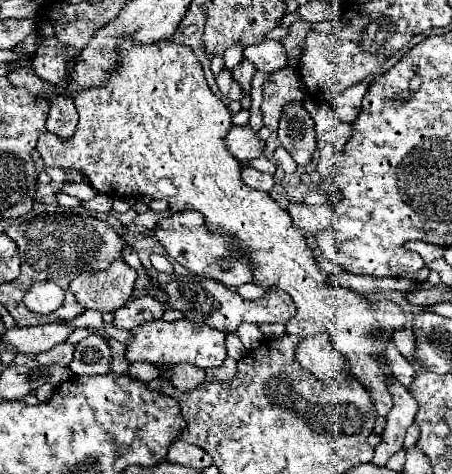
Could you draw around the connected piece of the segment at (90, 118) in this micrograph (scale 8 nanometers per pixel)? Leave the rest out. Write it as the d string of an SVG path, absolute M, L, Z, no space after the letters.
M130 34L118 38L120 64L110 70L110 78L98 88L82 88L72 100L78 108L78 126L70 140L62 140L52 132L44 132L38 138L36 150L42 156L44 168L72 168L84 174L84 178L100 194L110 198L162 198L170 204L172 212L196 210L200 212L210 230L230 234L238 238L242 248L248 252L248 258L254 264L254 282L280 288L292 296L296 304L296 314L286 322L286 332L298 338L314 336L328 332L332 344L344 352L350 362L352 372L364 388L372 390L372 400L380 416L386 416L392 408L392 398L386 388L386 378L392 376L392 370L384 358L384 344L374 344L372 334L382 334L384 340L392 336L396 328L404 328L406 318L402 308L394 302L370 304L360 294L346 288L332 288L328 276L318 270L312 250L306 246L302 232L292 226L292 218L282 210L268 192L252 190L246 184L240 184L240 162L232 158L224 144L224 136L232 128L230 112L226 102L216 98L206 84L200 62L194 56L194 50L186 44L174 40L158 40L152 44L138 44Z

